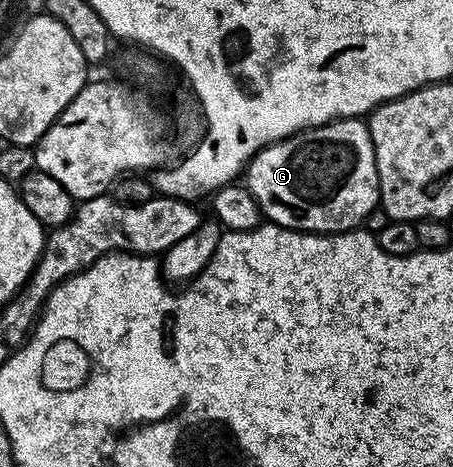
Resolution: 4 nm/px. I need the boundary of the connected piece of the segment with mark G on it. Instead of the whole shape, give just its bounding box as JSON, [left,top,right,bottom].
[245,118,379,235]

